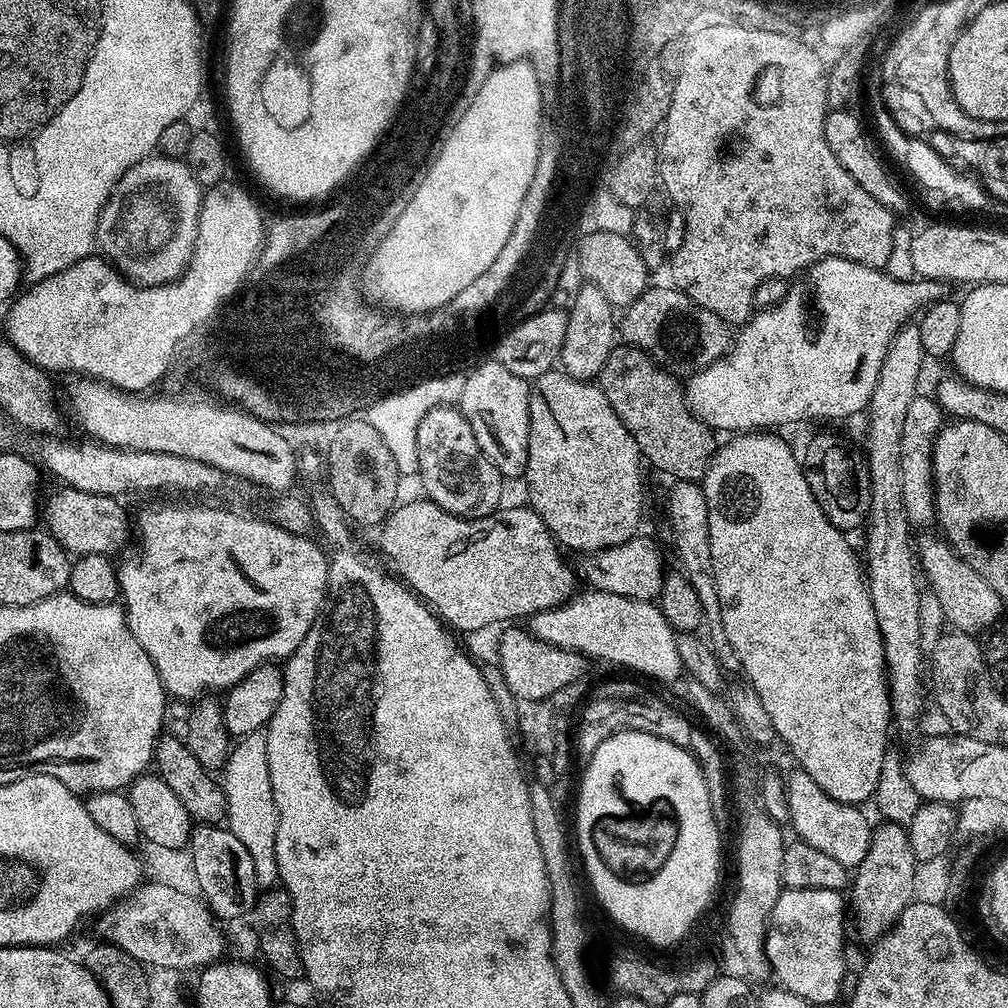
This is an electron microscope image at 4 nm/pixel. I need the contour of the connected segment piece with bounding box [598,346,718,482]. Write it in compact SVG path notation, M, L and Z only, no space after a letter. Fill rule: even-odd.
M617 346L612 349L610 358L606 358L606 366L602 366L598 377L598 387L606 394L610 406L622 418L626 430L634 438L634 442L640 448L640 455L648 460L660 472L673 476L673 481L703 481L706 470L712 462L715 450L718 446L715 441L713 429L708 428L688 408L688 398L675 375L667 368L656 363L651 356L631 346Z

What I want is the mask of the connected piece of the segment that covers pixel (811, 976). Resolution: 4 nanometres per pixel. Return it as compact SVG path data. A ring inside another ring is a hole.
M785 888L780 893L778 902L774 902L774 910L768 917L768 933L764 935L764 953L768 955L768 967L771 975L780 979L779 987L786 992L792 992L798 998L814 1002L818 1006L832 1004L840 996L840 987L844 984L844 912L846 916L846 900L843 895L834 890L798 890L797 888Z

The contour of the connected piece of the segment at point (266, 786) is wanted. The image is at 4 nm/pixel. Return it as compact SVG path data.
M263 731L239 737L235 741L222 769L222 787L228 806L226 826L234 838L246 846L250 859L254 861L257 885L264 890L277 887L280 884L280 871L276 857L276 835L280 815L274 802L274 790L270 786L270 766L266 758L266 735Z

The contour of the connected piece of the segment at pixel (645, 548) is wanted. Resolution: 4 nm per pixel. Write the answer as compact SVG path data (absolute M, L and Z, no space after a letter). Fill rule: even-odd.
M637 534L631 540L622 542L613 548L590 552L579 557L578 572L589 589L618 594L635 600L655 601L664 585L666 567L660 557L660 548L645 534Z

